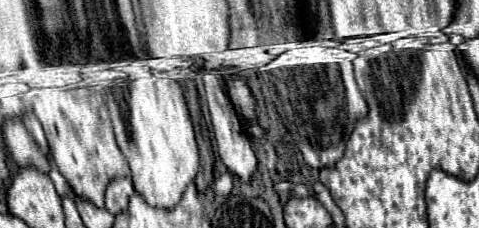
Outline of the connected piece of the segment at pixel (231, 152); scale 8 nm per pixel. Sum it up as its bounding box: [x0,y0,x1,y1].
[203,71,257,181]

